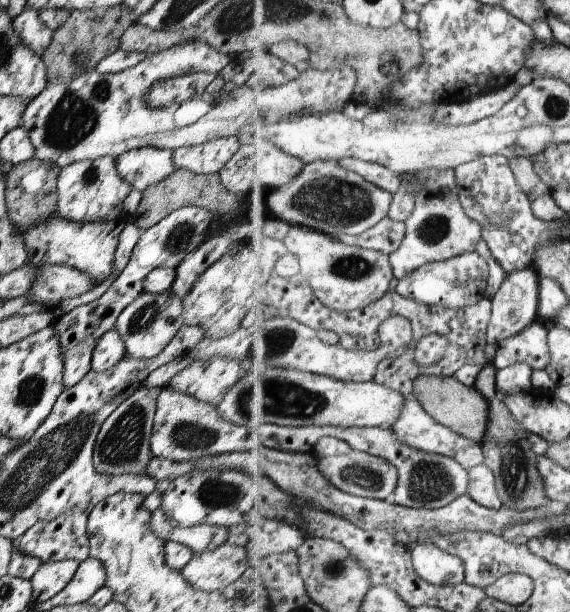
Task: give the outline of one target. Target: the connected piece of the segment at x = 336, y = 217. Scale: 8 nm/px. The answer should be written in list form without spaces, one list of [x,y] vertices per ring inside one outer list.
[[[328,160],[305,165],[298,177],[289,184],[289,188],[271,192],[273,194],[267,200],[273,212],[267,216],[281,216],[281,220],[285,220],[281,226],[297,224],[334,237],[339,234],[357,236],[373,228],[388,216],[394,197],[388,190],[369,182],[355,171],[344,169],[338,161]]]

